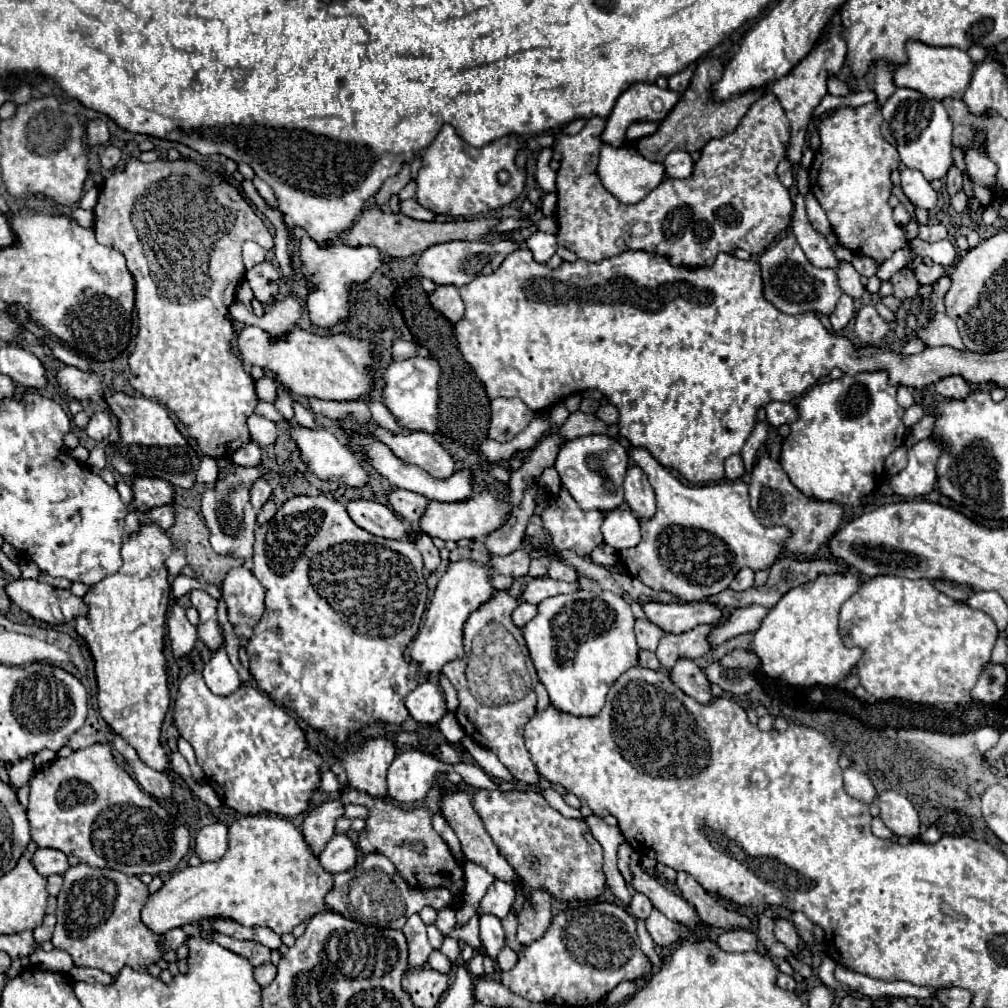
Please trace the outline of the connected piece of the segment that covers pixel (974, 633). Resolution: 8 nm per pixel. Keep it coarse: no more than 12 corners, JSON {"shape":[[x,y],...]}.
{"shape":[[929,580],[843,604],[879,700],[971,702],[999,632]]}

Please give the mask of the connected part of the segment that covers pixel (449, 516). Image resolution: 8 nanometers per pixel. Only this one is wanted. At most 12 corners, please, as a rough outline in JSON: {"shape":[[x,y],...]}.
{"shape":[[475,486],[461,502],[431,502],[419,520],[441,540],[481,540],[511,504]]}

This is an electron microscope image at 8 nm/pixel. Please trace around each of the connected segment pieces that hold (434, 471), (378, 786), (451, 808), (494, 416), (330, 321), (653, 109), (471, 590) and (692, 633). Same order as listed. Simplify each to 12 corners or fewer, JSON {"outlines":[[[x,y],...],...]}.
{"outlines":[[[371,430],[399,458],[433,478],[455,472],[451,454],[437,436]],[[375,738],[337,754],[353,788],[387,798],[395,748]],[[443,794],[441,810],[467,860],[517,888],[521,878],[499,854],[471,798]],[[493,398],[487,434],[513,440],[535,418],[519,398]],[[301,228],[313,286],[307,312],[331,328],[349,314],[347,290],[383,266],[377,248],[319,248]],[[633,84],[615,102],[601,142],[623,146],[631,122],[659,122],[679,92]],[[449,564],[411,644],[423,674],[463,658],[463,624],[491,568]],[[727,622],[703,624],[683,634],[665,634],[655,652],[671,670],[679,658],[701,658],[711,652],[711,630]]]}

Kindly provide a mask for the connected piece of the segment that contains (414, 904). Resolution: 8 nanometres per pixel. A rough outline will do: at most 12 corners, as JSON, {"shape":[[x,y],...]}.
{"shape":[[367,854],[337,874],[329,910],[377,928],[459,906],[447,888],[409,890],[393,862]]}

